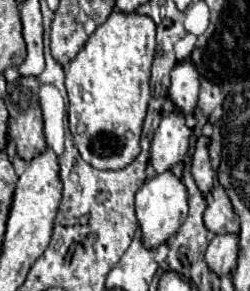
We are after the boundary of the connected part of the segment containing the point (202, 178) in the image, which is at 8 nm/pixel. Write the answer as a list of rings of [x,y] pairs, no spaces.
[[[201,135],[197,139],[197,147],[195,147],[195,153],[193,153],[193,167],[191,167],[193,179],[199,185],[203,195],[211,191],[213,177],[215,177],[215,173],[211,169],[211,163],[209,163],[209,149],[207,147],[209,147],[209,139]]]

